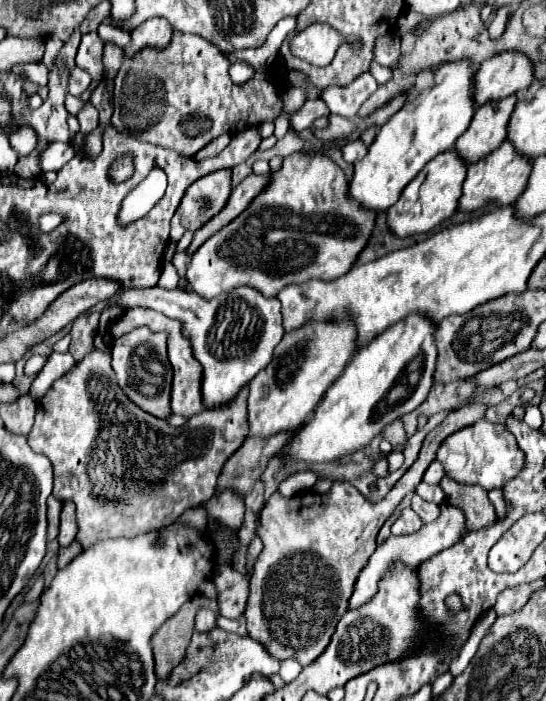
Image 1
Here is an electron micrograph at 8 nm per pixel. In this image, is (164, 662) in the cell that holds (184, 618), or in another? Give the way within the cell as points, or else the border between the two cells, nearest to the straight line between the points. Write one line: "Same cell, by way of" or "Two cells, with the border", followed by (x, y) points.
Same cell, by way of (172, 640)

